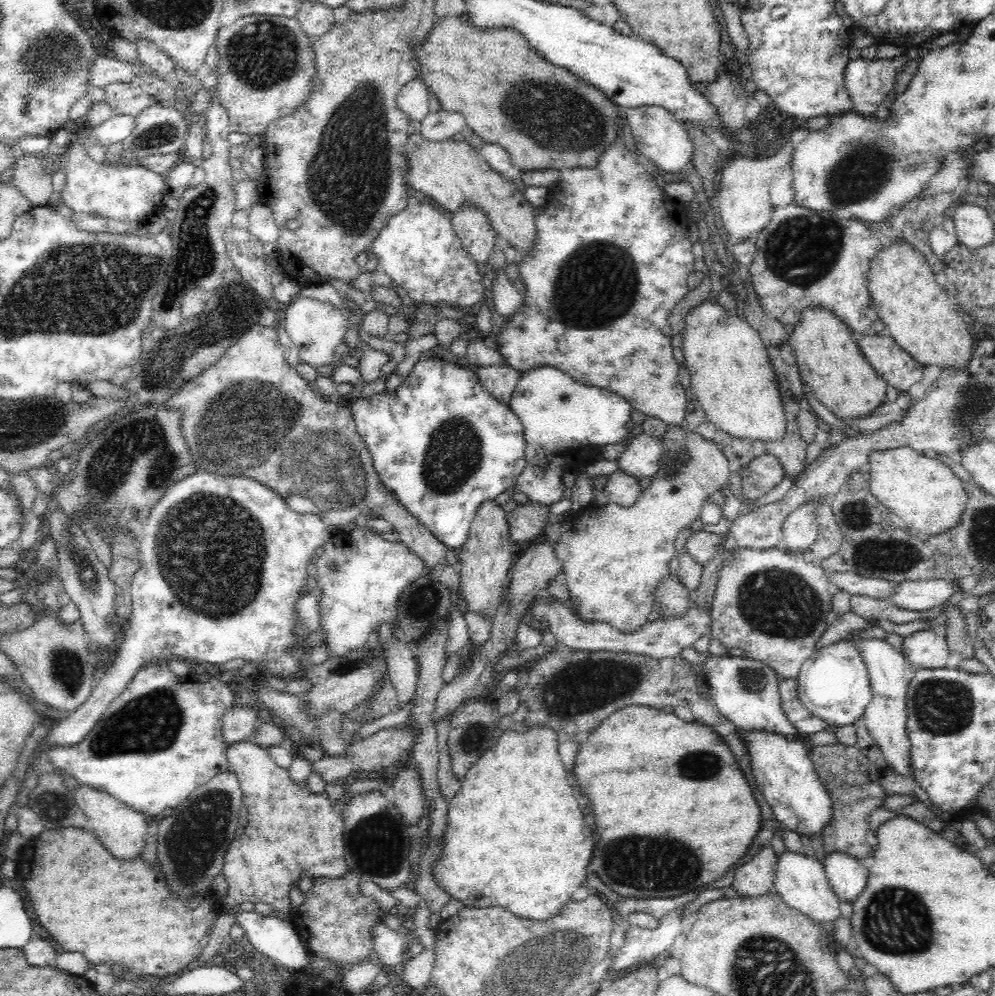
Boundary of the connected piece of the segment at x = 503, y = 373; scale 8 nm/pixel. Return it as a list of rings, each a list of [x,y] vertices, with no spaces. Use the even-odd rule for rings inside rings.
[[[498,364],[470,369],[476,371],[480,384],[492,396],[509,406],[513,390],[523,371],[514,370],[510,365]]]

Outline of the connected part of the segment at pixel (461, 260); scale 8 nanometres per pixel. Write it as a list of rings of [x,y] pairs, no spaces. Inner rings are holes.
[[[410,204],[390,217],[380,229],[371,250],[379,262],[378,268],[416,302],[442,301],[452,308],[469,310],[483,298],[482,275],[476,263],[462,248],[450,220],[430,204]]]

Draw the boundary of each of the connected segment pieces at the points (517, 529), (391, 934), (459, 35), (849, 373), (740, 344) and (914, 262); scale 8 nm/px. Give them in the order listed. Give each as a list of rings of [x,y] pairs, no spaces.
[[[525,504],[508,513],[511,543],[518,544],[537,539],[552,516],[550,505]]]
[[[378,922],[372,929],[373,956],[384,966],[393,967],[407,960],[404,946],[409,939],[404,933]]]
[[[446,14],[440,20],[435,20],[429,34],[417,45],[415,46],[416,58],[419,62],[417,78],[425,82],[430,96],[433,97],[434,95],[436,97],[445,112],[462,114],[462,117],[466,120],[466,126],[478,135],[484,141],[484,144],[503,145],[503,149],[509,154],[513,166],[520,168],[522,172],[547,169],[561,171],[563,168],[590,168],[596,166],[600,154],[606,151],[606,148],[610,147],[614,140],[618,138],[618,130],[620,130],[620,116],[616,112],[618,106],[610,101],[603,92],[582,81],[577,75],[564,68],[558,68],[554,64],[548,64],[544,58],[536,53],[536,50],[532,48],[527,40],[517,31],[514,31],[513,28],[477,28],[471,22],[467,22],[463,18],[463,14],[460,14],[460,16]]]
[[[815,304],[804,308],[801,320],[789,328],[789,343],[803,384],[814,390],[822,404],[841,420],[870,414],[886,396],[888,384],[864,358],[857,337],[844,321]]]
[[[706,299],[690,310],[684,318],[682,330],[683,364],[688,369],[691,378],[691,390],[705,410],[707,417],[720,430],[728,435],[761,442],[774,442],[784,437],[784,409],[778,396],[779,388],[776,387],[776,378],[766,347],[758,331],[748,325],[743,318],[739,318],[734,311],[728,310],[718,302]]]
[[[898,236],[894,243],[888,242],[886,248],[882,248],[878,254],[872,256],[867,276],[867,289],[872,299],[872,306],[877,312],[877,319],[882,321],[885,333],[894,339],[896,345],[903,348],[924,367],[936,364],[941,368],[958,368],[970,360],[970,352],[972,352],[970,329],[973,327],[966,326],[962,314],[958,314],[958,310],[954,310],[954,307],[950,308],[948,293],[934,279],[936,271],[937,269],[933,269],[927,263],[926,257],[919,250],[902,236]]]

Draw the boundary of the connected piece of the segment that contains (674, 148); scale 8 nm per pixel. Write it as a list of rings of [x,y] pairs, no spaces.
[[[635,108],[624,112],[628,113],[635,148],[654,162],[658,172],[668,178],[681,180],[687,166],[690,166],[690,163],[694,166],[692,162],[694,147],[685,125],[676,121],[675,117],[664,108]]]

